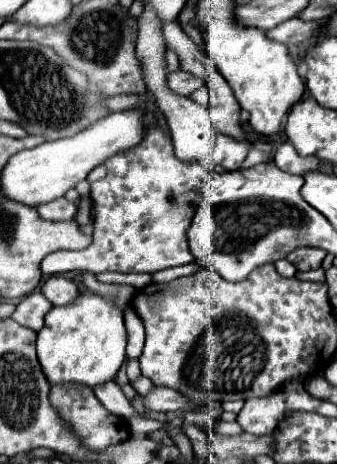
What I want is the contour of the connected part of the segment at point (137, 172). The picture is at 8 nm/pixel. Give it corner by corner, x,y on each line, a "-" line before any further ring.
160,126
148,128
148,136
136,148
128,152
120,152
106,162
106,178
98,180
90,188
90,196
94,202
94,242
80,252
54,252
42,260
42,274
54,276
70,270
78,272
148,272
154,274
158,270
170,266
182,266
194,262
194,256
188,248
186,230
196,212
196,204
200,204
202,186
208,180
208,172
200,164
186,164
174,156
172,140
164,134

